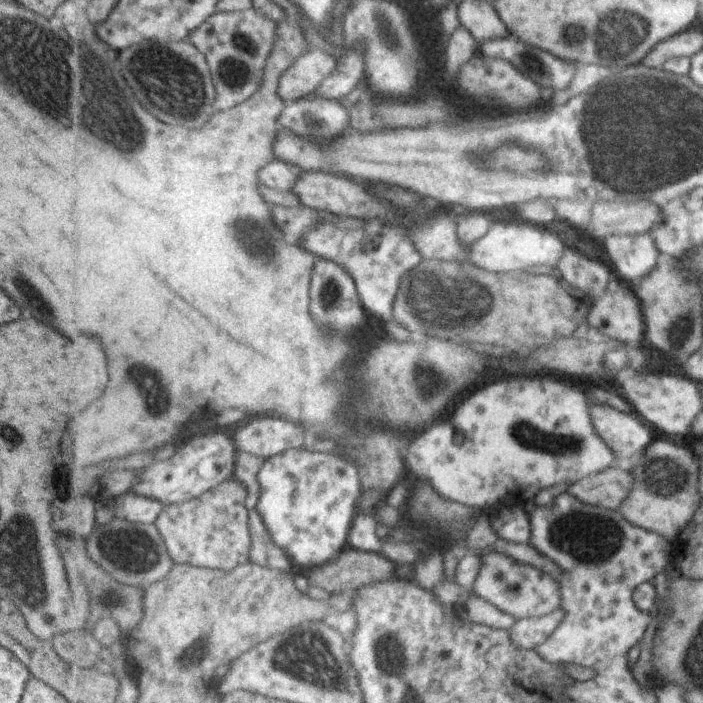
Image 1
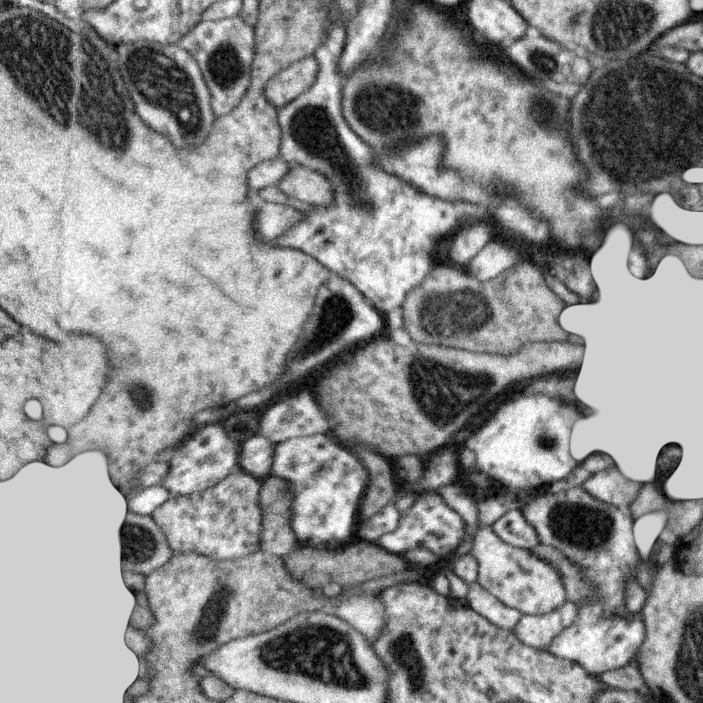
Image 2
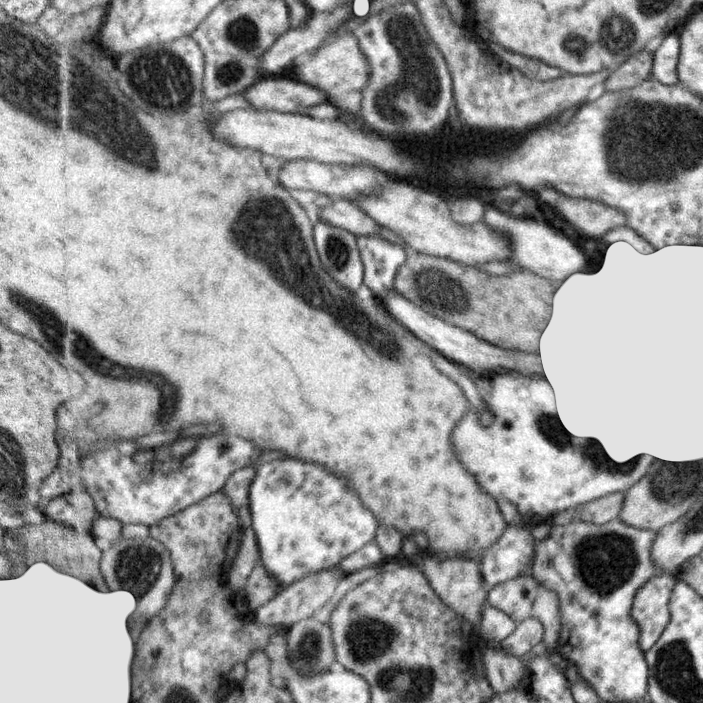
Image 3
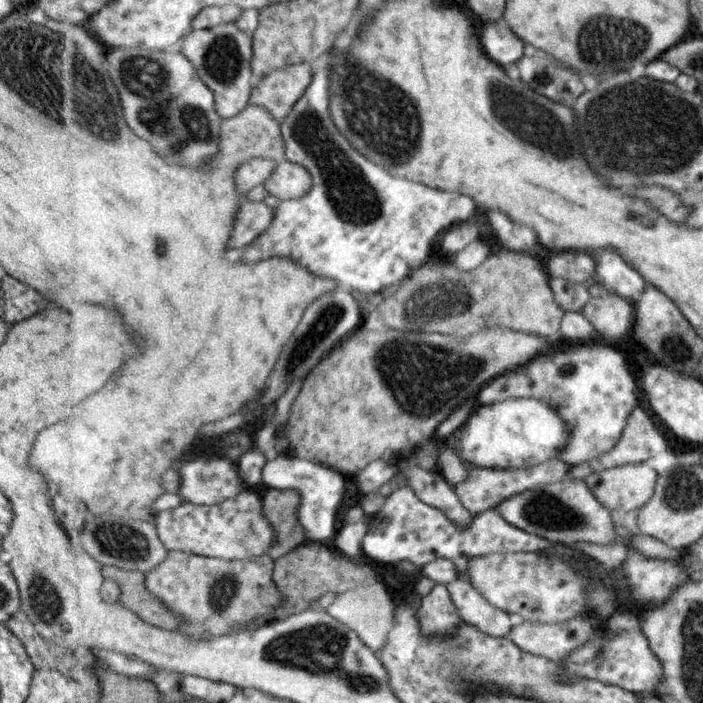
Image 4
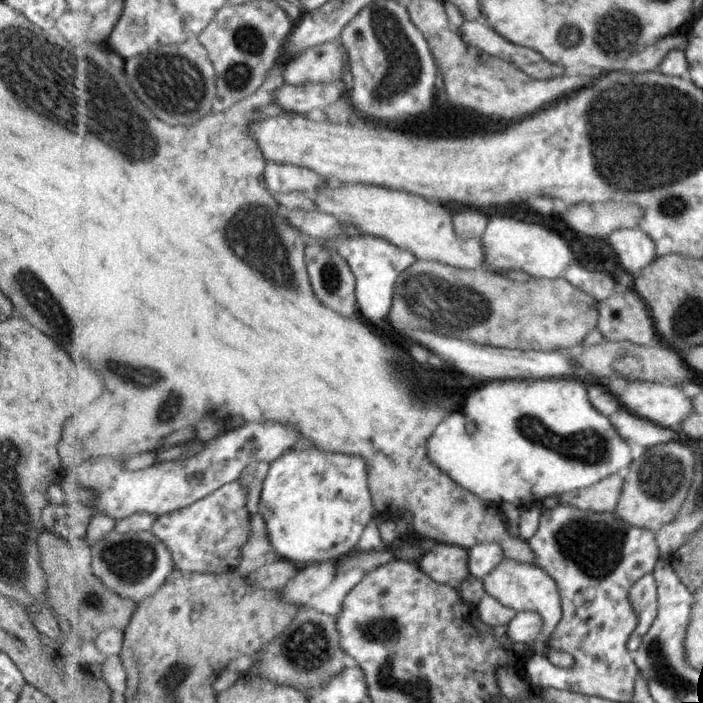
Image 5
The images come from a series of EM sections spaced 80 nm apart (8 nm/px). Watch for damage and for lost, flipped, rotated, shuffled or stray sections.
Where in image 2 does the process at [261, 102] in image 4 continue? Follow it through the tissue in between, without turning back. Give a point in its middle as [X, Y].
[290, 83]

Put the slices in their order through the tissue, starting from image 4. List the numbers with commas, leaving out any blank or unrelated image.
4, 2, 1, 5, 3

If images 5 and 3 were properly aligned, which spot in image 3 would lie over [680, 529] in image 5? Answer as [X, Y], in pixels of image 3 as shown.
[694, 533]

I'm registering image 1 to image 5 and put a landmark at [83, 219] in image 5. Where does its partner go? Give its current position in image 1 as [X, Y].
[76, 220]

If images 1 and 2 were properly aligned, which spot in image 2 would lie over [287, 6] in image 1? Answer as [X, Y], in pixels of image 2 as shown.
[284, 8]

